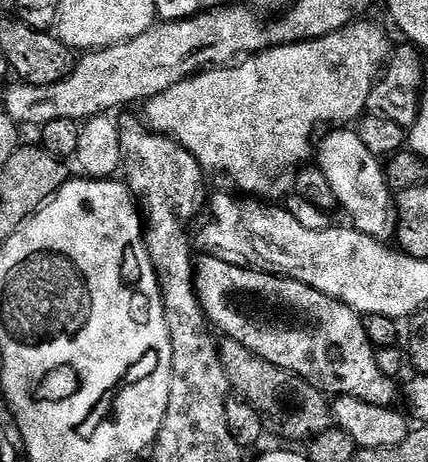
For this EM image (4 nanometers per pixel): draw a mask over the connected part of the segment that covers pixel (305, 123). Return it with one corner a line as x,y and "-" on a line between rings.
362,22
349,23
341,30
329,33
320,39
307,39
304,43
290,43
284,47
272,47
270,51
260,51
258,55
244,58
234,65
204,69
198,75
190,75
189,78
182,79
180,83
175,83
169,89
165,89
157,97
146,100
145,106
142,108
142,110
144,109
142,118
156,135
165,135
169,139
174,139
189,153
193,153
195,160
203,166
204,176
212,184
215,182
219,186
216,188
220,192
238,193
240,196
254,197
259,201
282,200
296,190
297,172
310,160
307,159
310,155
312,158
313,144
317,139
315,127
321,126
322,123
331,123
327,125
351,125
368,110
367,102
369,101
370,91
373,89
376,80
379,79
385,64
392,56
393,44
391,45
391,39
387,36
385,28
378,27
375,23

